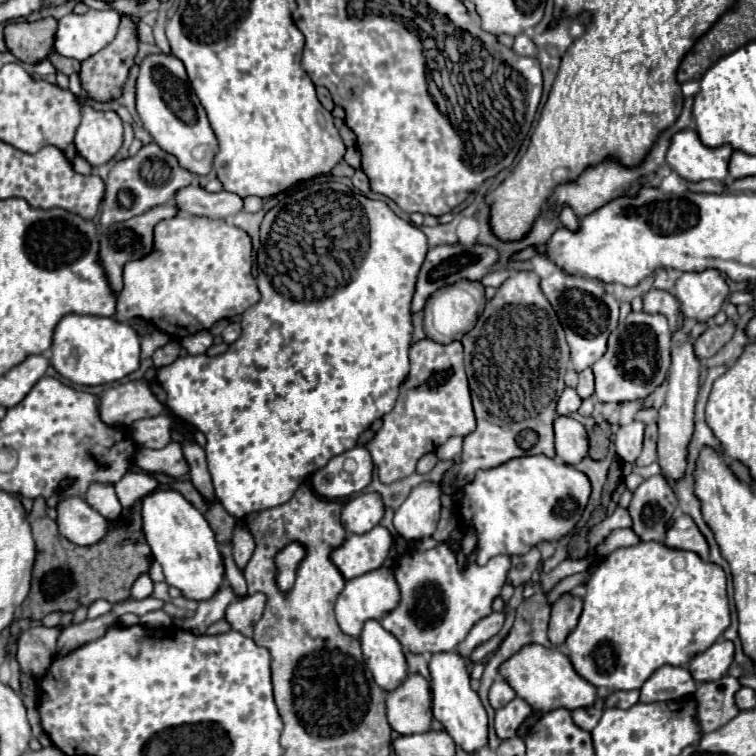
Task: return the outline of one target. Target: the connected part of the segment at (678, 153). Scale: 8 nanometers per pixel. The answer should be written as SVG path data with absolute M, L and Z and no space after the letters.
M679 130L673 134L667 164L681 178L699 182L699 180L725 180L727 164L733 148L731 144L723 144L719 148L709 148L701 142L695 130Z

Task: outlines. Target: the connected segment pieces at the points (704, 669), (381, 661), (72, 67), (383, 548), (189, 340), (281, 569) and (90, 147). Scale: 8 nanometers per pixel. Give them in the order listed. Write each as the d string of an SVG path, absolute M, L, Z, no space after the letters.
M717 640L705 652L699 652L691 658L687 670L691 672L695 682L719 680L727 674L729 664L733 662L733 642Z
M369 620L361 634L361 648L369 670L373 672L375 682L391 692L407 680L407 660L401 650L401 644L395 636L389 636L377 620Z
M55 54L55 70L57 72L63 72L67 76L71 76L73 72L77 72L77 68L81 66L79 60L73 60L73 58L65 58L65 56L59 56Z
M375 526L365 534L347 534L341 546L333 548L331 562L341 570L345 580L363 576L383 566L391 548L391 534L383 526Z
M203 330L203 332L197 332L193 336L187 336L181 340L181 346L189 352L189 354L205 354L207 348L213 344L213 336Z
M289 542L287 546L283 546L275 558L273 558L273 564L275 564L275 584L277 588L283 592L283 594L289 594L293 584L295 584L295 574L297 574L297 568L299 564L305 560L307 556L307 548L301 544L301 542Z
M77 96L83 112L81 126L75 134L75 148L91 166L109 162L123 144L123 124L115 112L97 112L83 96Z

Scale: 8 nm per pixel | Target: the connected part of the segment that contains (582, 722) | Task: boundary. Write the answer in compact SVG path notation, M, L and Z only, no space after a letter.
M587 706L587 708L575 708L571 710L571 716L575 720L575 724L583 730L593 730L601 718L603 710L595 708L595 706Z

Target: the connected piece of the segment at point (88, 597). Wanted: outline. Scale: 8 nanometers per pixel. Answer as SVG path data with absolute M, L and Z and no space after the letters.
M35 498L33 510L29 514L29 524L37 544L37 558L33 566L33 582L27 600L23 602L23 616L31 620L41 620L53 610L73 612L81 604L91 604L93 600L105 598L109 602L123 602L129 598L135 578L149 570L151 548L145 544L141 534L141 502L131 510L129 522L113 522L113 550L111 544L101 540L99 544L77 546L63 538L57 530L57 522L45 512L45 498Z

